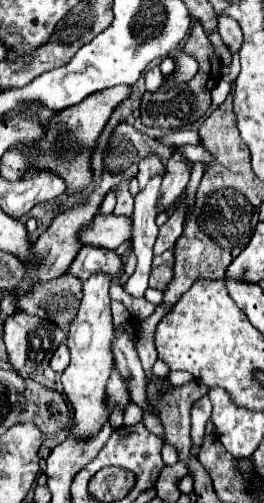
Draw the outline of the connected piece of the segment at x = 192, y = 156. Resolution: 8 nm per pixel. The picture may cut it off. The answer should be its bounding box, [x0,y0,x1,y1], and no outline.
[181,146,213,164]

